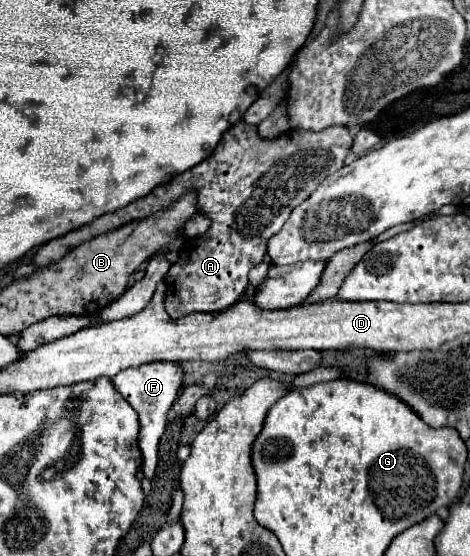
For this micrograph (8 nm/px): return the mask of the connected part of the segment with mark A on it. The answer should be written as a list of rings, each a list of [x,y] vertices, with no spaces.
[[[239,120],[223,134],[213,154],[201,164],[185,170],[183,174],[177,174],[171,178],[171,182],[157,186],[151,190],[151,194],[131,202],[129,206],[111,214],[103,214],[97,220],[47,242],[35,254],[33,264],[35,268],[49,266],[83,240],[91,240],[97,234],[163,210],[163,206],[169,206],[187,190],[197,188],[197,208],[201,214],[209,216],[213,224],[203,236],[189,238],[181,246],[179,260],[165,276],[165,310],[173,320],[193,312],[223,312],[243,296],[249,284],[247,274],[255,264],[263,260],[267,240],[283,228],[297,204],[315,192],[315,188],[329,174],[343,166],[343,158],[349,154],[351,144],[353,138],[345,126],[329,126],[321,132],[289,130],[275,140],[263,142],[255,126]]]

